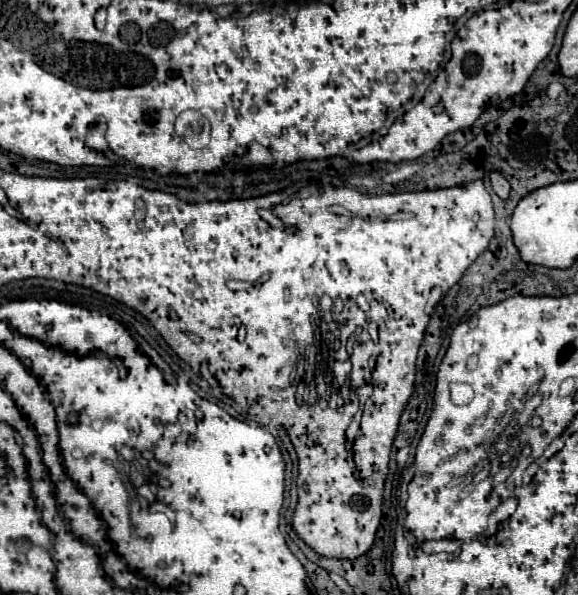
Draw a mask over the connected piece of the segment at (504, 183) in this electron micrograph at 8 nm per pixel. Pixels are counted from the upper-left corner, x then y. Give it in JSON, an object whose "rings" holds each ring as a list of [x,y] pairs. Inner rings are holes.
{"rings":[[[491,173],[491,185],[493,185],[493,191],[495,191],[503,201],[509,199],[509,195],[511,195],[511,185],[509,185],[509,181],[507,181],[503,175]]]}

